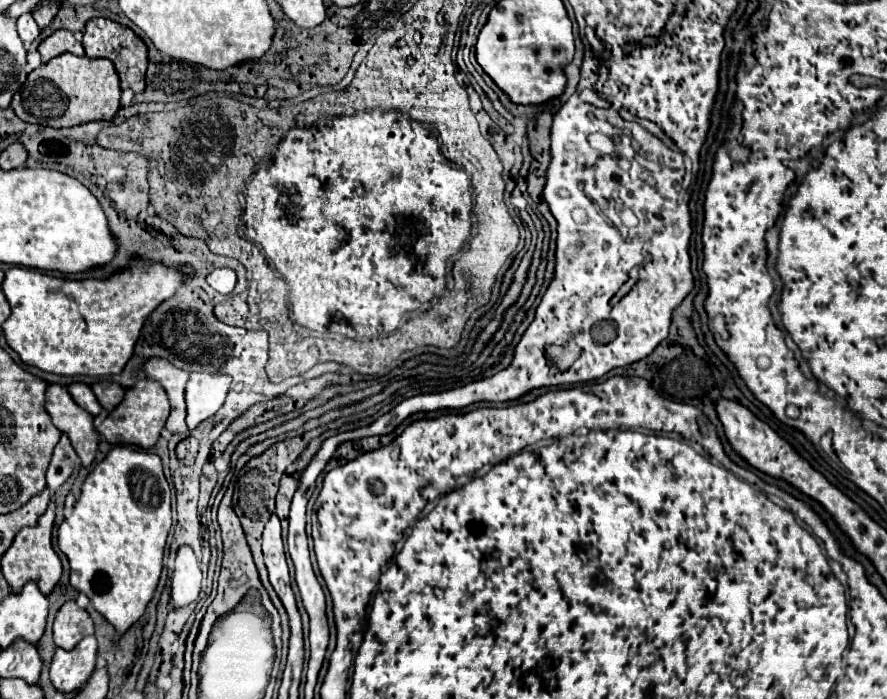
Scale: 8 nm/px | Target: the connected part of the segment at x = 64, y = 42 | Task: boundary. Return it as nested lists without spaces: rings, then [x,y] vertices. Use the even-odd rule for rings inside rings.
[[[58,29],[50,37],[46,37],[38,45],[38,51],[42,55],[42,63],[48,63],[52,57],[58,57],[62,53],[74,53],[74,55],[80,55],[80,57],[84,55],[82,43],[74,37],[74,33],[70,33],[66,29]]]

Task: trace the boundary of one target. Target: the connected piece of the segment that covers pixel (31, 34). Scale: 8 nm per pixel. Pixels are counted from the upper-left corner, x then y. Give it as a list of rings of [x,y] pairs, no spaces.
[[[24,13],[18,17],[16,21],[16,27],[18,27],[18,35],[22,41],[34,41],[38,35],[40,35],[40,29],[36,27],[36,21],[32,17],[32,13]]]

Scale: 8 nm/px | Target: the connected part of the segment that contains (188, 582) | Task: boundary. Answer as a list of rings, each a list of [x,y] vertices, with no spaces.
[[[182,545],[176,555],[176,567],[170,589],[174,609],[182,609],[188,603],[192,603],[200,593],[200,585],[202,585],[202,569],[196,561],[196,555],[188,545]]]

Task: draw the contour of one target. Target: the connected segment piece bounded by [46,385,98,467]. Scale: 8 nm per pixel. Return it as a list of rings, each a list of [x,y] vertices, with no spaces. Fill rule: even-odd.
[[[50,385],[46,391],[46,411],[50,413],[54,425],[68,433],[76,453],[82,459],[82,465],[88,467],[94,461],[98,447],[98,433],[94,429],[94,417],[78,407],[62,385]]]

